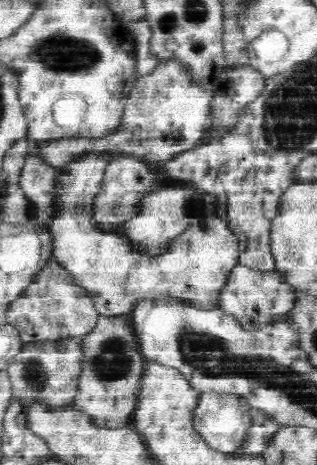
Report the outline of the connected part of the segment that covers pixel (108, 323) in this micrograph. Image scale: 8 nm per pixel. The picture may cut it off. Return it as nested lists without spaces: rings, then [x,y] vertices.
[[[98,315],[98,321],[90,333],[80,338],[82,357],[80,357],[80,377],[76,399],[72,401],[78,411],[93,417],[96,425],[116,427],[124,425],[137,407],[138,391],[142,371],[146,369],[140,345],[130,327],[126,315],[106,317]]]

